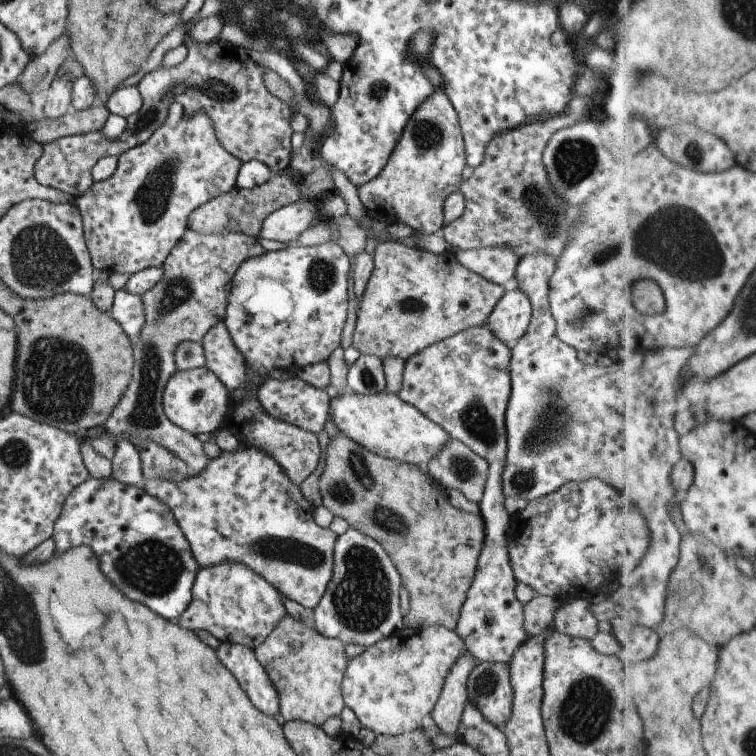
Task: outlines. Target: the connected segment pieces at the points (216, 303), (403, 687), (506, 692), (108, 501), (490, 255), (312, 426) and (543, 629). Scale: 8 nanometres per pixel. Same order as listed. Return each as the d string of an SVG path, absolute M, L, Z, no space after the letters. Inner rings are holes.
M186 229L186 232L182 235L182 238L177 242L177 245L171 250L171 253L167 256L167 259L164 262L165 273L163 279L157 284L154 285L154 288L151 288L149 291L146 291L141 296L141 301L143 302L143 307L145 310L144 313L144 322L142 328L140 329L141 335L134 341L133 343L133 375L131 381L128 383L126 390L122 393L121 399L119 403L113 408L113 412L110 413L108 420L104 424L105 432L100 437L95 437L91 440L91 444L93 449L102 456L112 460L112 457L115 455L115 440L119 439L120 437L124 437L131 441L137 438L137 440L142 439L150 439L151 441L157 442L160 446L167 448L171 453L174 453L178 458L181 458L190 468L192 475L197 475L198 473L204 473L209 465L209 458L206 456L204 452L202 443L198 439L195 434L191 432L182 430L179 426L176 426L173 422L170 422L170 419L165 415L163 411L163 390L165 389L166 383L170 378L170 375L173 371L172 365L172 356L174 354L175 348L182 344L184 341L194 341L200 343L201 340L204 338L204 335L215 325L218 324L220 321L223 322L223 316L225 315L226 305L227 305L227 298L229 295L229 285L231 280L233 279L234 273L238 270L238 267L244 262L246 259L260 256L264 254L264 249L260 245L260 238L254 238L245 234L240 233L224 233L224 234L217 234L217 235L207 235L204 233L199 233L193 231L192 229Z
M436 625L420 629L400 628L349 662L341 682L346 707L354 712L362 727L373 730L377 735L396 736L420 729L435 709L450 667L461 657L464 649L465 642L456 630Z
M479 661L467 680L467 698L493 724L504 728L513 711L509 663Z
M90 476L74 488L65 500L54 525L53 538L56 542L54 553L75 546L89 546L94 551L102 572L115 587L118 586L130 600L146 604L150 610L168 620L179 620L192 602L191 592L200 566L192 554L190 543L168 506L159 498L150 496L141 486L124 485L112 477L99 479Z
M486 247L473 251L456 250L455 252L460 264L486 280L503 286L512 284L519 260L510 249Z
M295 376L293 378L286 378L286 380L278 380L278 378L262 378L264 382L262 382L260 388L257 390L257 397L260 401L260 404L263 406L263 409L272 417L287 423L292 423L294 426L297 426L298 428L301 428L302 430L305 430L306 432L315 434L318 436L318 434L322 434L324 432L324 426L326 426L326 422L328 422L328 416L329 416L329 402L331 401L331 398L329 394L325 391L325 389L319 389L316 387L313 387L312 385L309 385L309 382L303 381L300 377Z
M537 595L523 605L523 627L528 636L543 634L549 637L554 631L554 611L564 602L562 598Z

